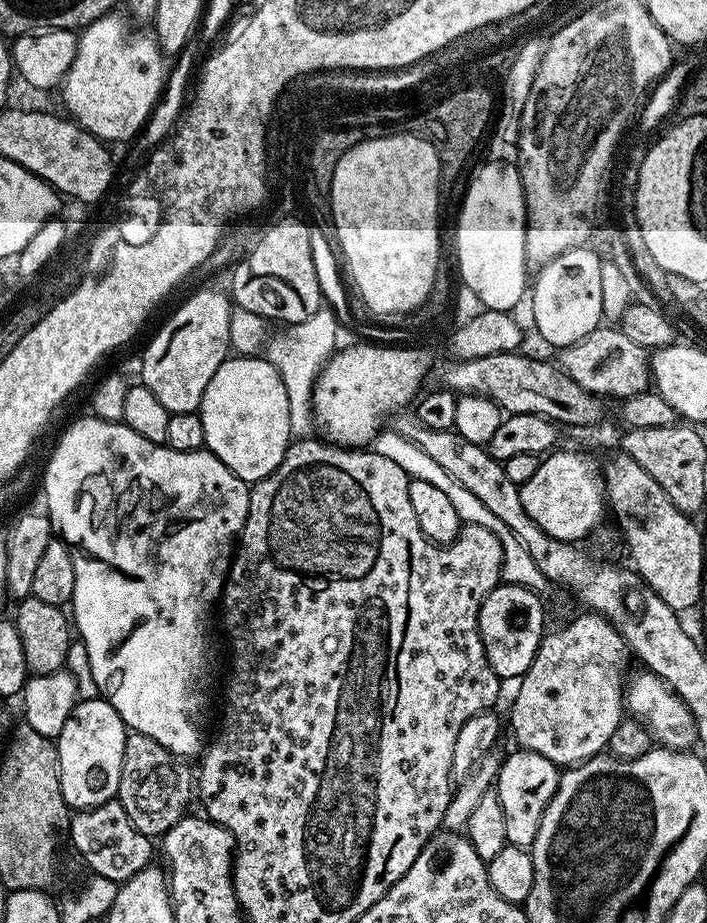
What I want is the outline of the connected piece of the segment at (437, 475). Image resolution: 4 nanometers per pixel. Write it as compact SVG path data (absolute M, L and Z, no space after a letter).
M395 430L377 432L374 437L374 450L378 454L382 454L382 458L390 458L390 462L402 466L402 470L411 479L430 482L430 486L438 486L438 490L442 490L442 494L446 494L446 498L450 498L450 502L454 502L454 510L458 510L464 524L486 526L486 530L495 534L498 542L502 542L500 578L503 583L526 586L541 594L547 593L546 590L550 588L549 580L542 574L542 570L538 570L538 566L534 566L530 554L526 554L526 546L522 542L518 542L518 538L514 538L514 534L510 534L510 526L506 526L506 522L502 522L502 518L498 518L498 514L492 513L487 506L482 506L482 502L478 502L478 498L474 498L474 494L470 494L470 490L458 486L458 482L454 482L454 478L450 478L450 474L446 474L446 470L442 470L442 466L438 466L438 462L434 462L428 457L426 450L422 450L414 442L402 438L402 434L398 434Z

